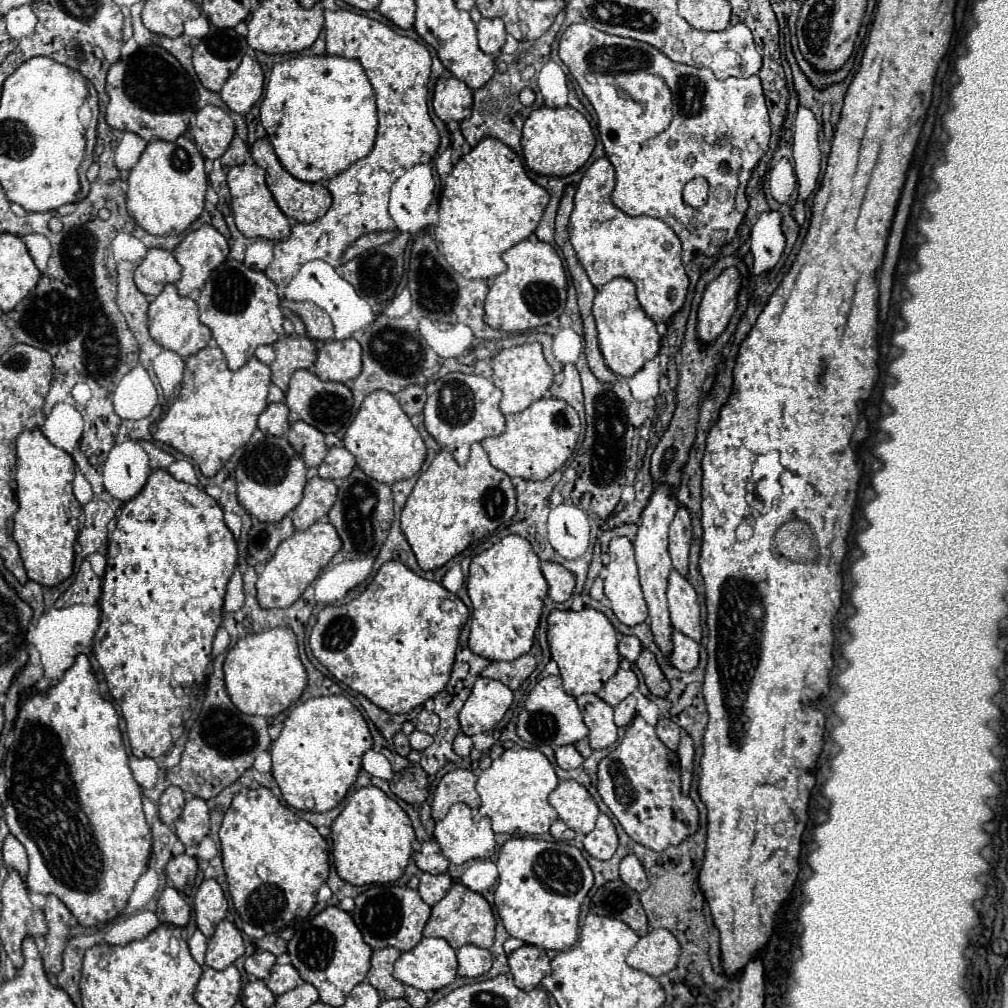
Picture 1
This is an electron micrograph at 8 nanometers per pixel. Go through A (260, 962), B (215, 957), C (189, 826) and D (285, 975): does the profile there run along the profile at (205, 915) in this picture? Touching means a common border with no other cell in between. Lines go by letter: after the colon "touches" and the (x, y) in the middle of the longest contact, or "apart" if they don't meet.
A: apart
B: touches (216, 927)
C: apart
D: apart

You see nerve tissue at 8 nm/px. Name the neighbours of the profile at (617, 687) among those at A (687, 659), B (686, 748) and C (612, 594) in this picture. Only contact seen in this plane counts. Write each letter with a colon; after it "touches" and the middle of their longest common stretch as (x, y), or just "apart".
A: apart
B: apart
C: apart

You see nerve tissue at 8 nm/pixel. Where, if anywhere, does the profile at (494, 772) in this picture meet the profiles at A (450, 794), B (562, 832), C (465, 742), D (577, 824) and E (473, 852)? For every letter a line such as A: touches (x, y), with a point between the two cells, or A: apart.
A: touches (477, 792)
B: touches (552, 823)
C: apart
D: touches (550, 803)
E: touches (478, 819)

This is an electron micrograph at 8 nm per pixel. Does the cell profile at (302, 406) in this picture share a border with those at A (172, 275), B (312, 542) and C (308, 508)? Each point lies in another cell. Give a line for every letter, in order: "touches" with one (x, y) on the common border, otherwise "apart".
A: apart
B: apart
C: apart

